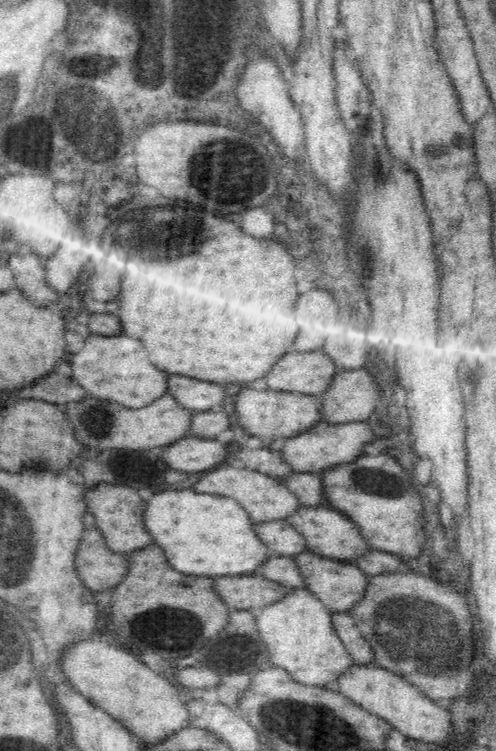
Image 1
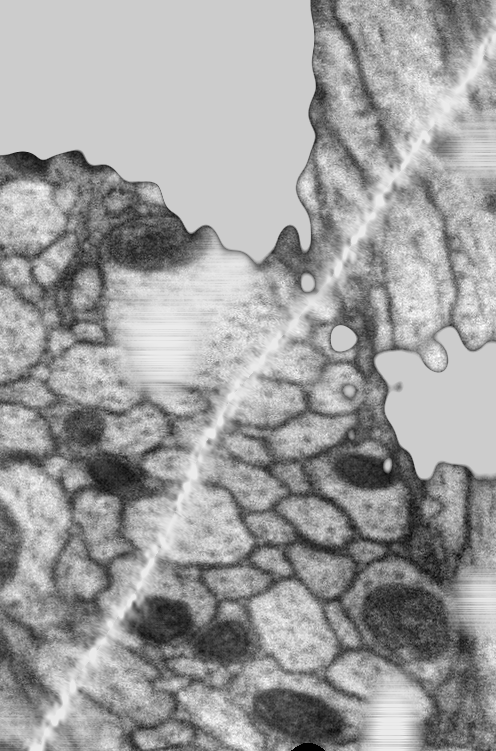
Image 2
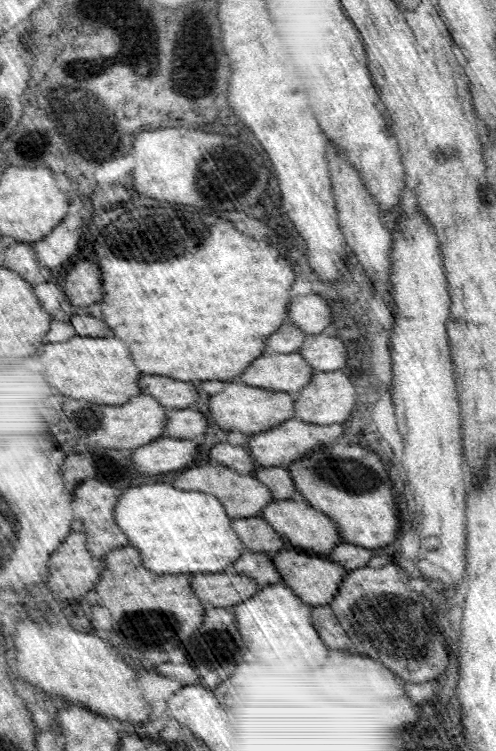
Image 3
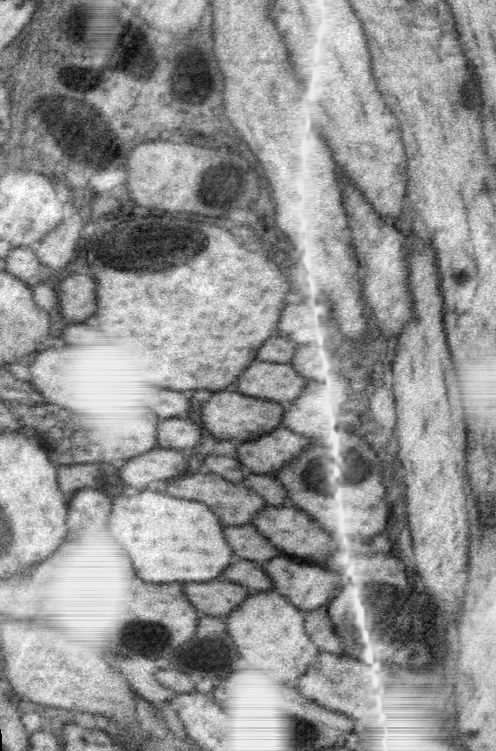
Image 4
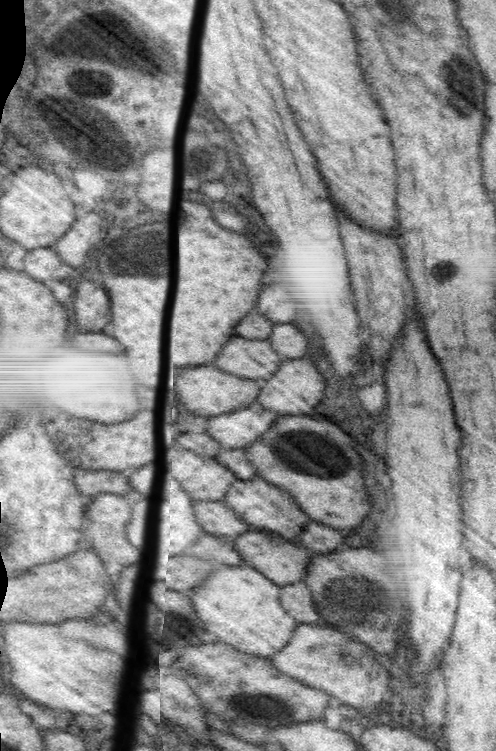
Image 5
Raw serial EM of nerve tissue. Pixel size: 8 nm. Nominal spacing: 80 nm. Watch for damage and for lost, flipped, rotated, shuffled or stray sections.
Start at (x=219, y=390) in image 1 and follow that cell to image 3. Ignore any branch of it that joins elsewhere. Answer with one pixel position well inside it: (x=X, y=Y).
(x=179, y=395)

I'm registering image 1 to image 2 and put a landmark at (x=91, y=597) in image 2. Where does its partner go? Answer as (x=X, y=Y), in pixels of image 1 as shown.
(x=103, y=591)

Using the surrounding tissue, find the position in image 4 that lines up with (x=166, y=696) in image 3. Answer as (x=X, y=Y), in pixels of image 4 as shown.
(x=167, y=705)

